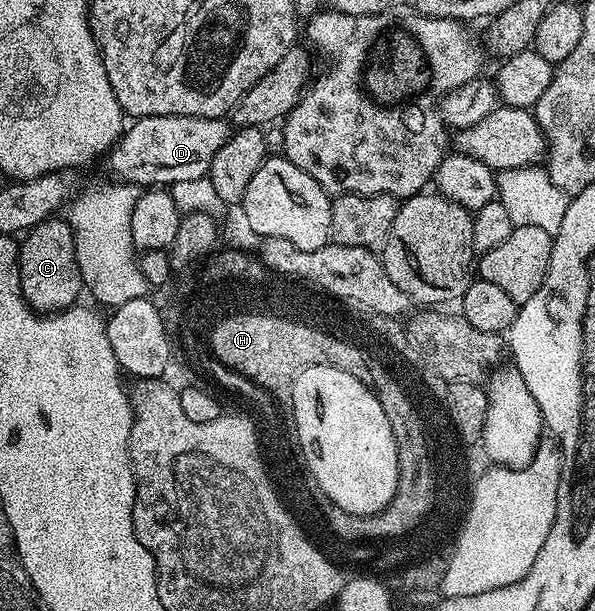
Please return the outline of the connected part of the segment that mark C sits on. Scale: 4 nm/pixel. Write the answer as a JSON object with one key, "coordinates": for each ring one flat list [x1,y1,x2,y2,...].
{"coordinates":[[51,217,40,221,35,227,30,228,21,236,18,249,18,268,20,269,20,289,22,297,28,301,28,305,39,313,53,313,64,311,79,302,78,294,83,294,82,274,80,265,76,261,76,249,74,248,74,230,65,218]]}

